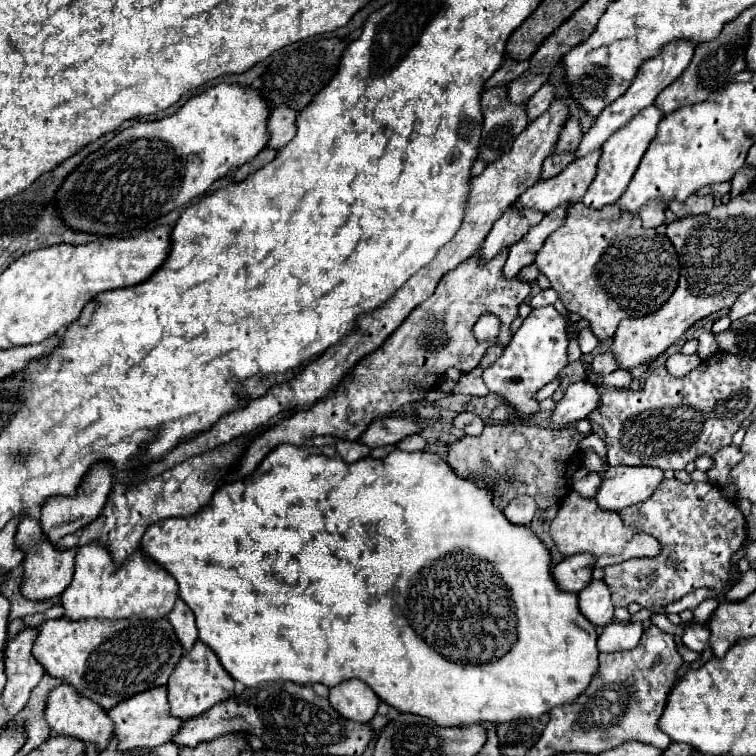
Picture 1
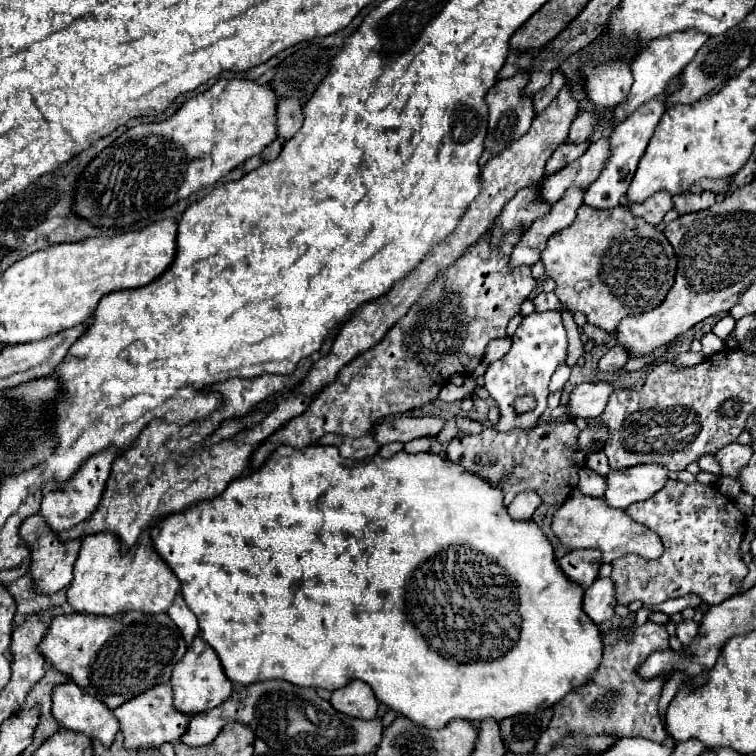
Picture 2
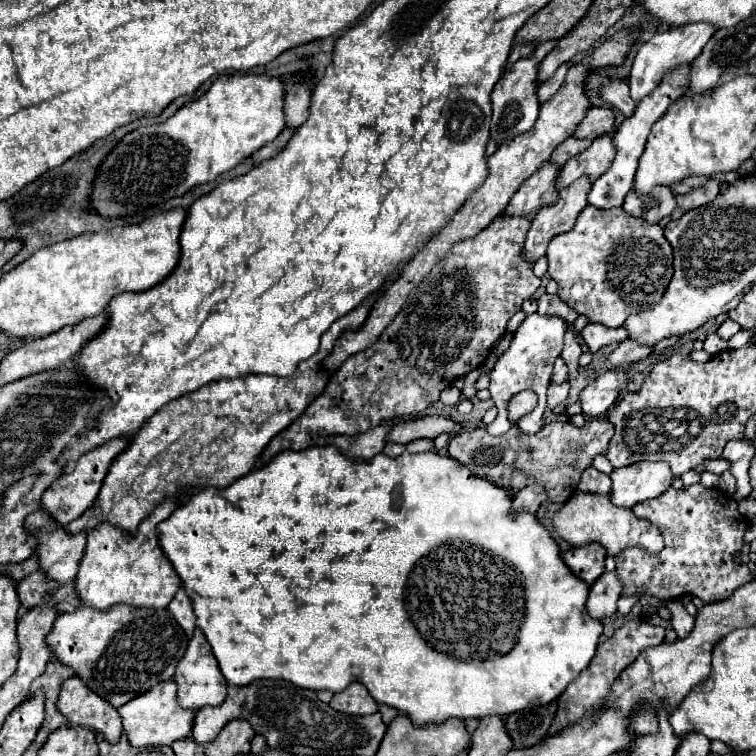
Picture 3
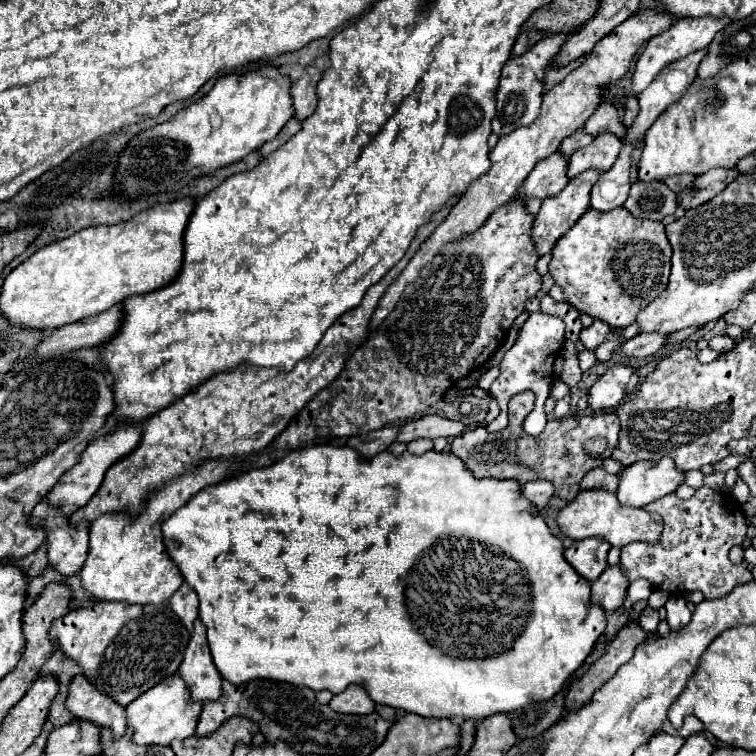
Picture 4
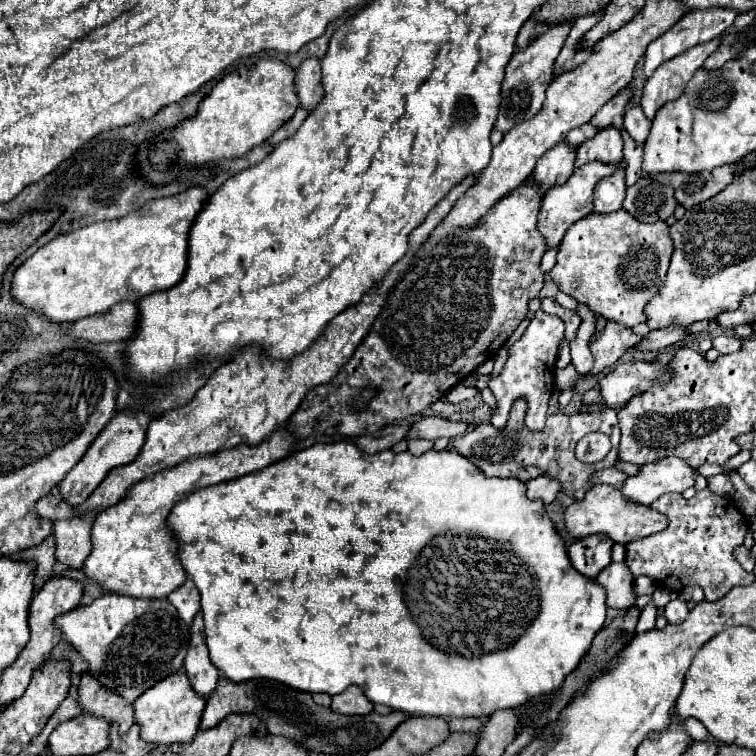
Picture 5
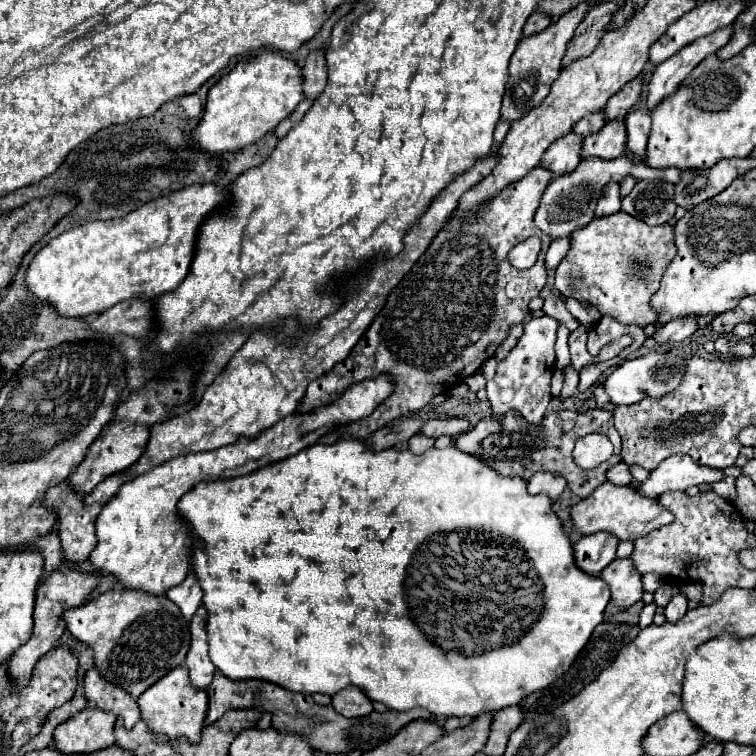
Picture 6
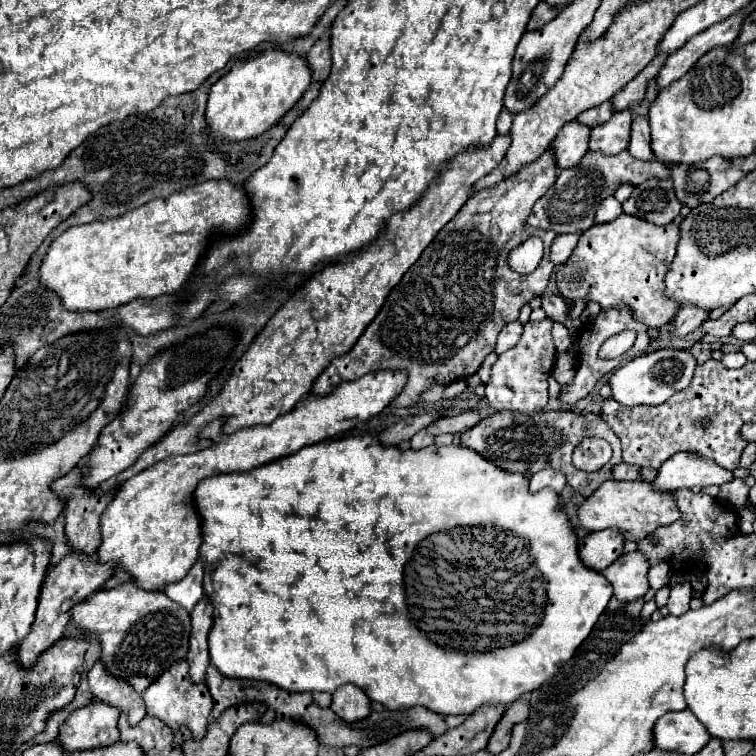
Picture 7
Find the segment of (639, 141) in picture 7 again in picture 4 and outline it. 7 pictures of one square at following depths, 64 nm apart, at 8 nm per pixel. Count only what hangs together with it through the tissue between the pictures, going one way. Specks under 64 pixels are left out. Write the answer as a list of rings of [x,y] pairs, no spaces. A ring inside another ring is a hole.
[[[628,98],[626,100],[626,108],[624,108],[624,124],[630,126],[636,116],[638,116],[638,100],[636,98]]]

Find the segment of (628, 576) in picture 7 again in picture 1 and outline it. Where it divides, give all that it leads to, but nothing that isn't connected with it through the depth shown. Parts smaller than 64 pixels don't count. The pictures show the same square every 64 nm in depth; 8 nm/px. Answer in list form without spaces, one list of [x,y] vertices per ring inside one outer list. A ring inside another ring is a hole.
[[[592,580],[584,590],[578,592],[580,612],[594,624],[606,626],[614,618],[614,606],[604,580]]]

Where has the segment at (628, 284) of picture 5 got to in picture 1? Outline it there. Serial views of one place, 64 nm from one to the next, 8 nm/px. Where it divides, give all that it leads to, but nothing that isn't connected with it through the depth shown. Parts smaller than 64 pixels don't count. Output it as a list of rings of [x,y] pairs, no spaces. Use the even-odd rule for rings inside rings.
[[[576,202],[568,210],[566,224],[552,232],[544,242],[536,256],[536,266],[544,276],[548,276],[566,310],[576,312],[590,322],[590,330],[598,340],[614,336],[620,320],[646,316],[660,308],[676,290],[680,274],[680,264],[672,242],[656,230],[646,230],[636,214],[624,212],[618,204],[592,210],[582,202]]]

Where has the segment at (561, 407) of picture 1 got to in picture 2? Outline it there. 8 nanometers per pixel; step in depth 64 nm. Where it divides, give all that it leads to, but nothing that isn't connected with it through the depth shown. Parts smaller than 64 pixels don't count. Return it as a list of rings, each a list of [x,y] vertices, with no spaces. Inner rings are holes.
[[[604,380],[604,382],[584,382],[580,386],[574,388],[574,392],[570,394],[570,402],[568,402],[568,416],[576,418],[582,416],[586,420],[596,418],[604,412],[610,394],[614,392],[614,380]]]

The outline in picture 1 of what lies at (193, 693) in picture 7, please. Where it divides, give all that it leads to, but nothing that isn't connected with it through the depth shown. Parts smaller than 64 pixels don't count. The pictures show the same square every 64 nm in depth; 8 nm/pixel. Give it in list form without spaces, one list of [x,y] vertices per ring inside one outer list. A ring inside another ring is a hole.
[[[166,686],[152,688],[146,692],[140,692],[124,702],[120,702],[116,708],[108,710],[108,716],[114,720],[114,736],[118,738],[118,750],[132,750],[132,748],[156,748],[164,742],[170,742],[176,732],[180,732],[180,718],[170,714],[168,698],[166,698]]]

